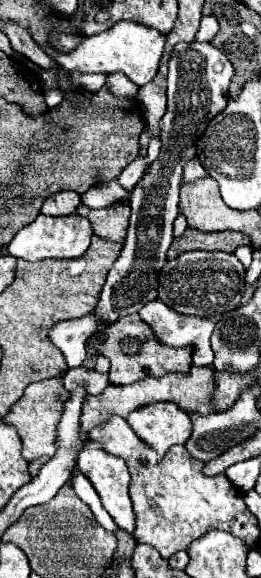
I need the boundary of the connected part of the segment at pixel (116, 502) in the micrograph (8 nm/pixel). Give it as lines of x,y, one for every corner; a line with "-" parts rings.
83,448
83,452
77,458
77,466
91,480
91,484
95,486
95,490
97,490
101,502
103,502
103,508
109,512
109,516
115,520
115,524
119,528
127,530
129,534
133,534
133,530
135,530
135,512
133,512
131,498
129,498
129,490
127,490
129,470
127,470
123,458
111,456
105,450
99,450
99,448

